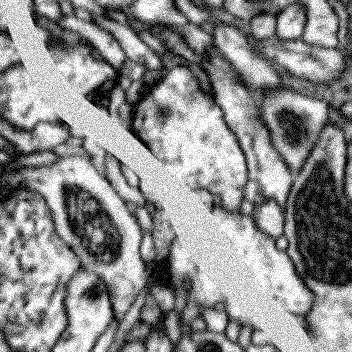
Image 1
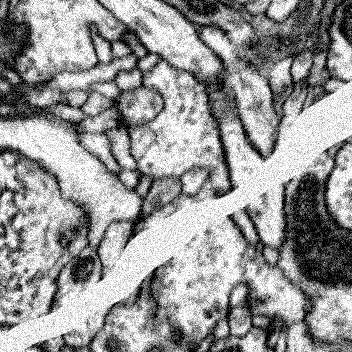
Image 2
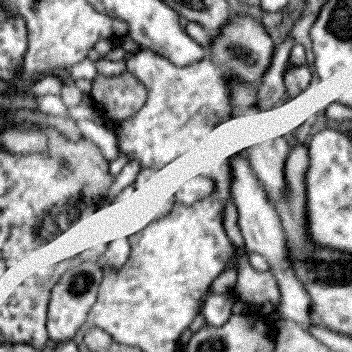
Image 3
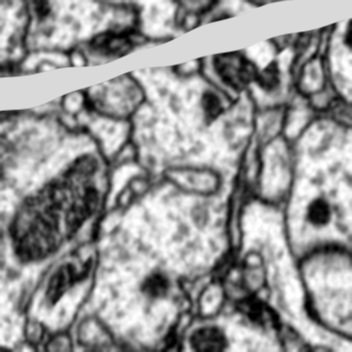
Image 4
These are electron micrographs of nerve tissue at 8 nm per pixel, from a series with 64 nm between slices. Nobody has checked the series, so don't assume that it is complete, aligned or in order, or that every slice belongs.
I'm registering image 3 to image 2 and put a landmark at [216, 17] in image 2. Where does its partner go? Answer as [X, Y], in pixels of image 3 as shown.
[200, 10]

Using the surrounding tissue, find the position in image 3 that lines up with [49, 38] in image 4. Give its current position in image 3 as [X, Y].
[51, 52]

